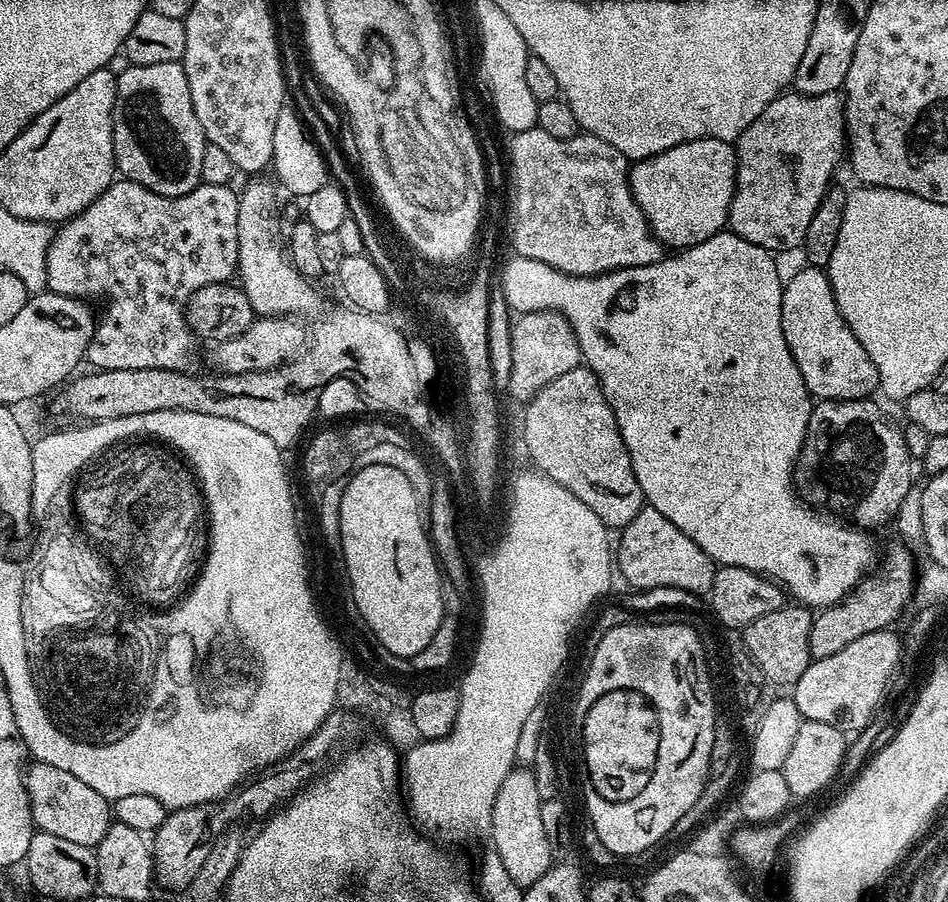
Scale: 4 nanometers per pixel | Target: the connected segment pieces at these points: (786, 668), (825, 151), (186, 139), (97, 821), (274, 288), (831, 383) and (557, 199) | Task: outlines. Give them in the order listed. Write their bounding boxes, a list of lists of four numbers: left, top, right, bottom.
[[742,606,814,686],[727,90,846,254],[112,62,206,196],[24,762,114,849],[236,178,316,317],[782,266,880,401],[506,127,666,276]]

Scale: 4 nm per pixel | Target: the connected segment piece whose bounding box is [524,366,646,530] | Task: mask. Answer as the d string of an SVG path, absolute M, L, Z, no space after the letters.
M586 366L575 368L570 370L570 374L562 374L562 378L554 378L554 382L550 382L550 386L542 386L542 390L538 390L536 397L527 401L525 408L528 409L524 412L524 448L528 451L529 458L536 463L533 464L535 471L541 472L544 476L549 476L551 480L558 482L558 486L566 486L566 490L570 490L570 494L574 494L574 498L578 498L578 502L590 506L590 510L594 510L594 514L598 514L598 518L602 518L602 522L609 530L619 530L626 527L630 518L634 518L634 514L638 514L638 510L645 507L646 501L642 494L642 486L638 486L638 478L634 474L632 459L626 450L626 442L622 442L618 422L606 402L606 394L602 390L600 379Z

